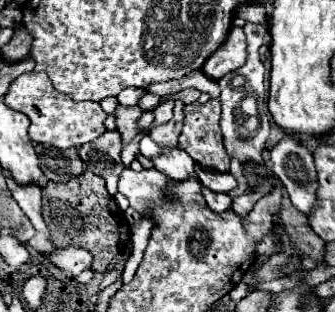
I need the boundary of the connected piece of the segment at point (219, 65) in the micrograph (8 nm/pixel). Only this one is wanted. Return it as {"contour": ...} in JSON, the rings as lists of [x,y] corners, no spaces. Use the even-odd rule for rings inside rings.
{"contour":[[[237,26],[231,28],[227,40],[223,42],[223,46],[213,52],[209,56],[209,60],[203,66],[203,72],[213,78],[219,80],[221,76],[225,76],[227,72],[233,72],[235,68],[241,68],[247,60],[247,40],[245,40],[245,32]]]}

